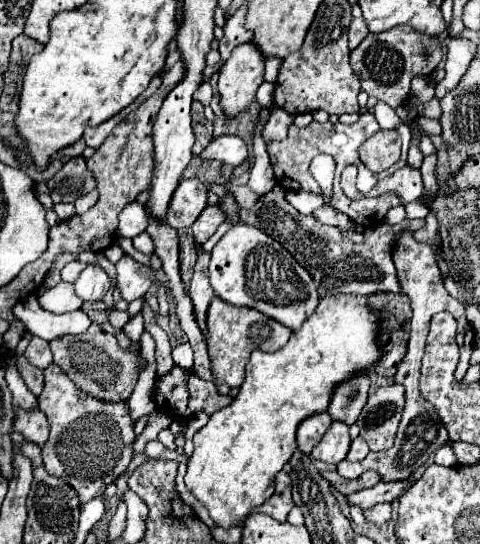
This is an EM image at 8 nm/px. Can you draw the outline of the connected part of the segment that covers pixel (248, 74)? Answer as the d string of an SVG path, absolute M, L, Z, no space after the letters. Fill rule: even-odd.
M252 43L236 47L232 57L220 69L218 93L220 107L226 117L242 113L256 97L260 83L264 81L264 57Z

